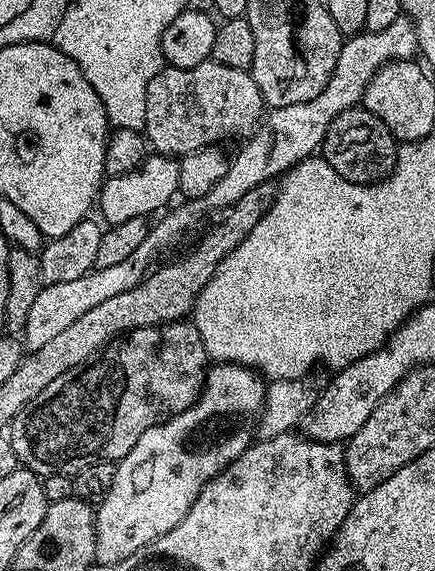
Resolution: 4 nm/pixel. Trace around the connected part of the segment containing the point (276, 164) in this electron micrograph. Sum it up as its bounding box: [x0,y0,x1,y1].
[23,17,417,350]

